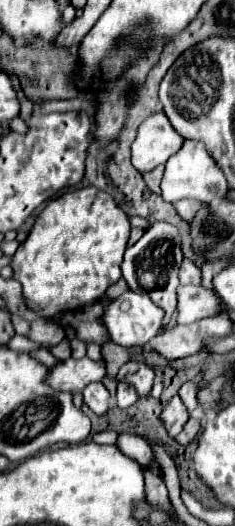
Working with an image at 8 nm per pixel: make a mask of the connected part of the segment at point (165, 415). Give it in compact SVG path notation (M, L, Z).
M173 396L173 398L169 400L169 404L167 404L167 406L163 408L163 412L161 412L161 422L163 422L165 430L169 432L169 436L175 438L175 436L183 430L183 426L185 426L187 420L189 420L187 408L183 406L183 402L181 402L179 396Z

